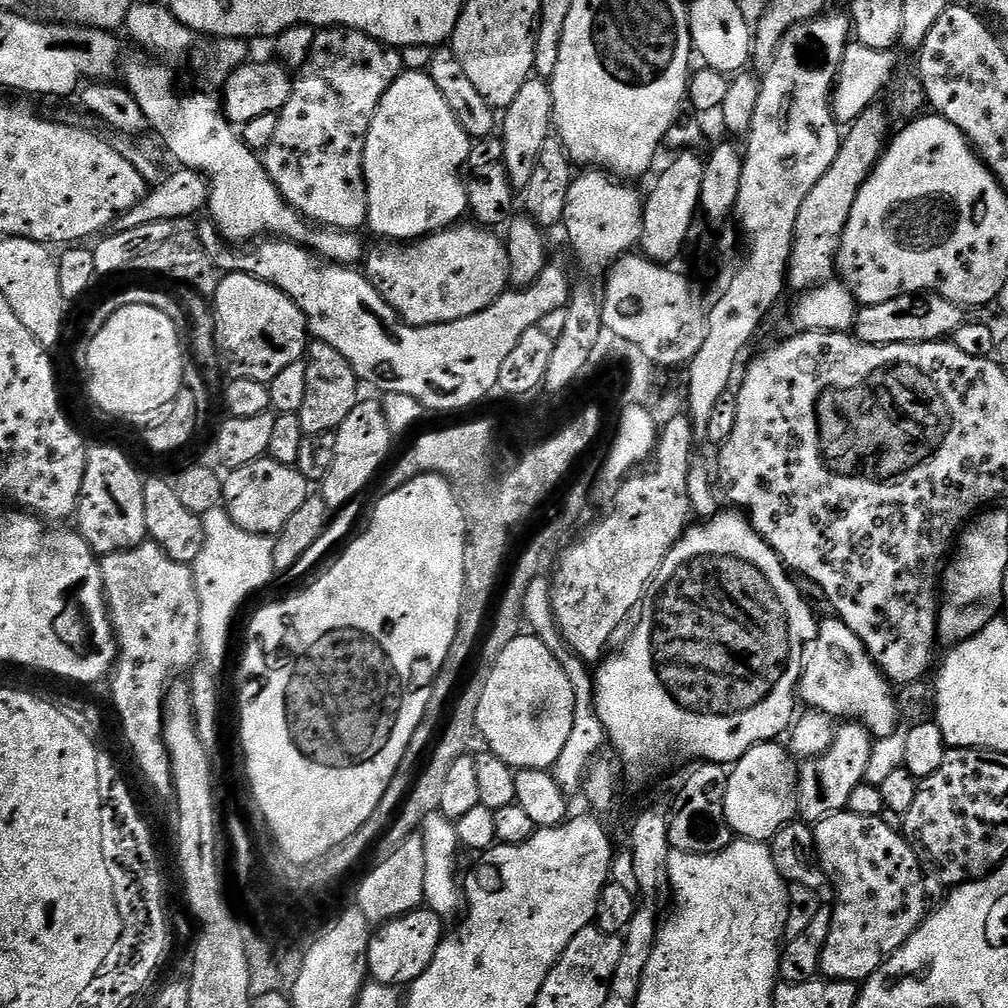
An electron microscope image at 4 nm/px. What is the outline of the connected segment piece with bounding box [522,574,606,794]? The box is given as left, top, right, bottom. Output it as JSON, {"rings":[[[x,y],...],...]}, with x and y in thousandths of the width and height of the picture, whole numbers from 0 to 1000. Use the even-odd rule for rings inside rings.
{"rings":[[[537,569],[522,584],[519,602],[519,618],[526,622],[527,630],[532,631],[554,653],[554,657],[562,665],[562,673],[565,673],[565,681],[569,681],[569,696],[571,711],[569,720],[565,720],[565,732],[562,732],[562,740],[558,740],[558,748],[554,748],[550,761],[547,763],[554,780],[564,788],[574,787],[577,775],[583,769],[585,759],[592,753],[595,741],[600,741],[601,731],[597,716],[591,710],[589,701],[589,671],[584,660],[569,650],[556,631],[556,622],[552,619],[548,604],[548,577],[543,570]],[[584,663],[584,667],[583,667]]]}

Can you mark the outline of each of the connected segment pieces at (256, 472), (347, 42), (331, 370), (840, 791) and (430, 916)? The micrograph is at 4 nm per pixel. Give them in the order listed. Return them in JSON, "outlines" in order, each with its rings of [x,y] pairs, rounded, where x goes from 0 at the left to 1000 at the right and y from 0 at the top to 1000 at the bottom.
{"outlines":[[[[269,454],[253,456],[239,464],[229,465],[221,473],[222,495],[220,503],[240,526],[257,532],[278,531],[278,527],[292,514],[296,502],[308,491],[308,478],[293,462]]],[[[325,26],[314,31],[312,38],[312,46],[304,58],[304,62],[293,72],[288,89],[288,97],[284,105],[276,112],[276,129],[272,129],[272,137],[268,137],[268,145],[260,152],[262,168],[268,173],[272,185],[284,196],[286,203],[293,210],[298,211],[303,218],[313,224],[322,226],[336,226],[338,228],[357,228],[365,221],[365,186],[361,180],[361,150],[363,149],[363,137],[367,129],[367,121],[375,109],[375,101],[379,101],[379,93],[387,89],[387,85],[396,77],[397,72],[402,70],[401,63],[397,57],[397,52],[390,45],[380,44],[378,40],[372,40],[370,36],[365,36],[355,28],[339,28],[336,26]]],[[[318,337],[307,340],[304,360],[304,395],[296,410],[300,427],[303,433],[332,429],[339,419],[343,419],[343,411],[347,411],[347,407],[351,407],[358,396],[358,378],[354,377],[347,359],[343,359],[343,355],[339,355],[331,343],[323,343],[323,339]]],[[[837,716],[828,723],[822,742],[812,750],[799,753],[793,759],[794,779],[790,781],[792,810],[797,816],[808,819],[815,812],[836,806],[843,796],[843,788],[852,778],[858,777],[857,769],[863,754],[867,731],[852,716]]],[[[418,899],[376,918],[370,924],[369,933],[365,937],[365,968],[372,975],[384,976],[391,981],[410,976],[415,966],[419,966],[419,962],[427,958],[438,933],[440,932],[440,917],[438,910],[431,907],[425,900]]]]}

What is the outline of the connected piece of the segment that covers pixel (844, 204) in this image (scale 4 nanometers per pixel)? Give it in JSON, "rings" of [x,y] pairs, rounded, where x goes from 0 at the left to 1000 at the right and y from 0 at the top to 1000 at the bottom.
{"rings":[[[873,105],[860,107],[840,128],[823,169],[812,177],[812,185],[800,192],[792,208],[792,220],[788,220],[786,254],[782,257],[781,281],[785,285],[787,282],[793,288],[801,288],[826,277],[829,253],[847,204],[847,196],[851,196],[851,188],[876,155],[882,137],[881,119]]]}

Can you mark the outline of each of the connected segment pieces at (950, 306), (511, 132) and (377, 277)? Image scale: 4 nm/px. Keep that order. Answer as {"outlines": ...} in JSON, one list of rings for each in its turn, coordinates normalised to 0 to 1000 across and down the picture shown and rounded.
{"outlines":[[[[892,294],[883,300],[856,303],[849,311],[847,332],[856,341],[924,341],[943,334],[957,319],[957,307],[934,294]]],[[[540,77],[524,79],[522,85],[514,89],[510,101],[506,101],[506,105],[499,108],[494,135],[500,144],[500,164],[504,180],[508,182],[509,188],[518,188],[526,182],[526,177],[530,173],[530,164],[534,161],[534,153],[538,151],[538,145],[542,145],[550,127],[549,109],[548,85]]],[[[453,220],[447,226],[440,226],[437,230],[430,230],[428,234],[418,234],[416,238],[408,240],[377,240],[374,246],[366,245],[363,250],[363,257],[359,262],[359,269],[365,276],[365,281],[379,292],[379,296],[404,321],[410,321],[413,325],[419,323],[431,323],[432,321],[441,321],[442,319],[454,319],[454,315],[466,315],[466,312],[474,312],[474,308],[482,308],[486,300],[490,300],[498,293],[505,289],[506,286],[506,252],[504,243],[499,237],[496,238],[491,234],[489,227],[484,224],[477,224],[475,221]]]]}

